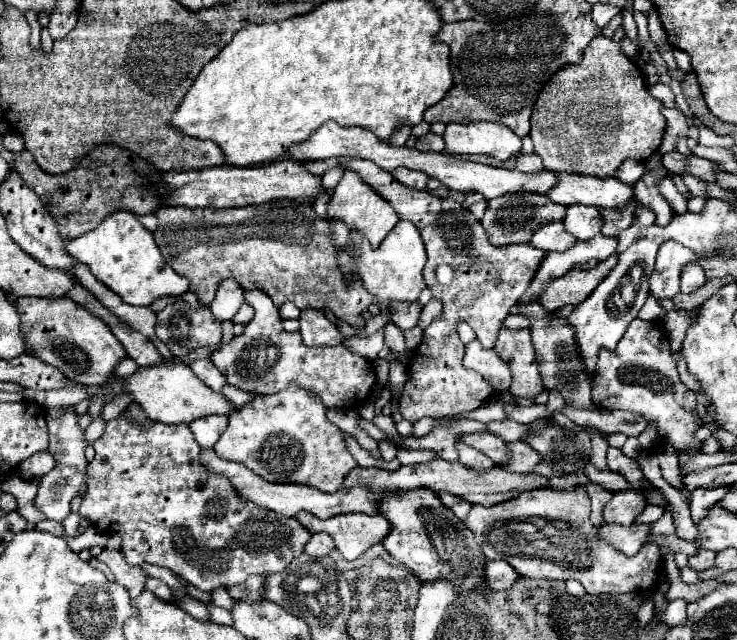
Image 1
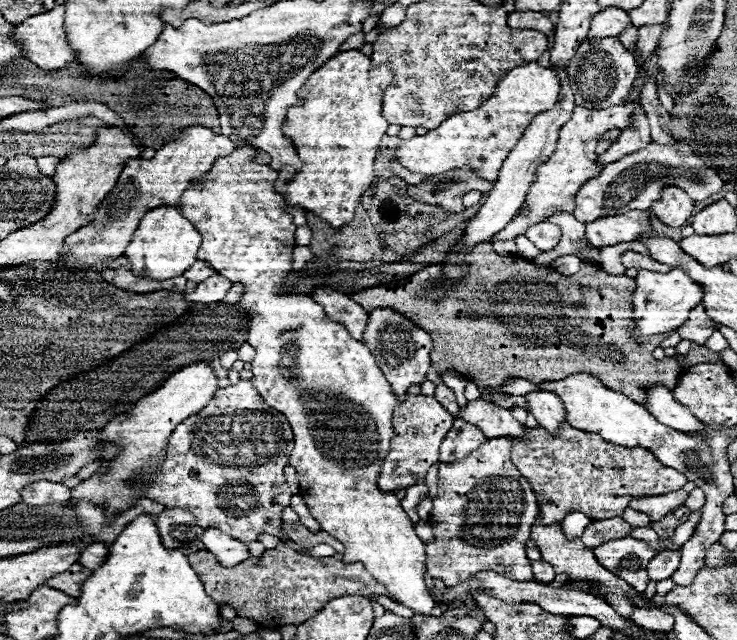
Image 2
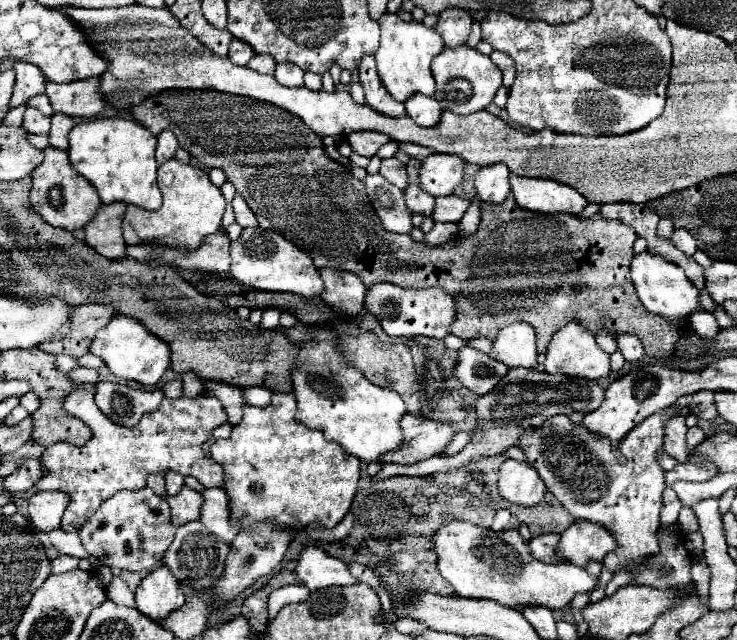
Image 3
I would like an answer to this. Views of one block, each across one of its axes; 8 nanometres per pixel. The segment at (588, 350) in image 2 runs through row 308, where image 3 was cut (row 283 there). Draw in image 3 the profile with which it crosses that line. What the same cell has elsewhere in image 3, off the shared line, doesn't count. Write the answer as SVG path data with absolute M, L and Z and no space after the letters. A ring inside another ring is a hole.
M242 96L242 126L232 126L232 122L206 122L202 130L190 130L190 144L182 146L190 156L194 156L206 168L220 168L226 172L226 180L232 182L256 214L260 228L280 232L286 240L294 242L306 250L314 264L320 268L330 266L336 270L346 270L358 274L364 284L370 288L374 282L394 282L402 288L442 288L446 294L456 300L456 318L450 324L450 332L458 338L476 338L486 336L496 338L498 330L512 322L528 322L536 330L538 352L546 350L550 336L560 330L568 320L582 322L594 334L606 330L614 338L618 334L634 334L642 340L648 356L670 356L676 342L680 340L684 326L666 318L658 318L644 310L634 284L630 280L630 258L632 244L638 234L634 228L618 222L604 220L600 214L594 214L588 220L582 220L572 214L538 214L522 210L516 206L512 194L498 206L482 204L482 222L478 232L462 238L456 236L450 242L428 248L422 242L414 242L406 234L394 234L384 230L380 220L374 214L374 208L366 202L362 194L364 184L356 180L346 166L334 162L326 156L322 138L314 134L296 114L290 114L282 108L276 108L268 102L252 100ZM490 302L506 302L502 312Z

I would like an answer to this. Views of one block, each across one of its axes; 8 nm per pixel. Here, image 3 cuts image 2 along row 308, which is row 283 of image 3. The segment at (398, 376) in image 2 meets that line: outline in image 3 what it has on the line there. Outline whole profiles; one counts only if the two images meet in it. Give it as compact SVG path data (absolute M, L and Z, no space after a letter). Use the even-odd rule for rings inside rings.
M378 282L366 292L366 310L376 316L388 336L430 336L442 340L456 318L454 298L440 288L402 288L390 282Z

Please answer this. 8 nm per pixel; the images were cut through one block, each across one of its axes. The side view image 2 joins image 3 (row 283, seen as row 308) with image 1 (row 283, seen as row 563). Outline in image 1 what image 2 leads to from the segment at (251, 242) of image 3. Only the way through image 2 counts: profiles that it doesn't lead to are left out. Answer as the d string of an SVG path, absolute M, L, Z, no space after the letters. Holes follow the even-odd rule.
M400 220L390 230L390 234L382 240L382 244L378 248L372 248L370 242L366 242L366 236L354 228L350 228L350 244L358 246L358 254L352 254L348 250L348 246L344 246L342 250L338 250L338 266L348 284L354 280L360 280L364 284L364 288L378 302L376 306L380 312L370 314L364 328L356 330L358 336L370 336L370 334L382 330L390 322L390 302L394 302L394 300L414 302L418 298L418 294L426 288L424 276L422 276L422 270L426 264L426 250L424 250L424 242L422 242L418 228L412 222L404 222L404 220Z

